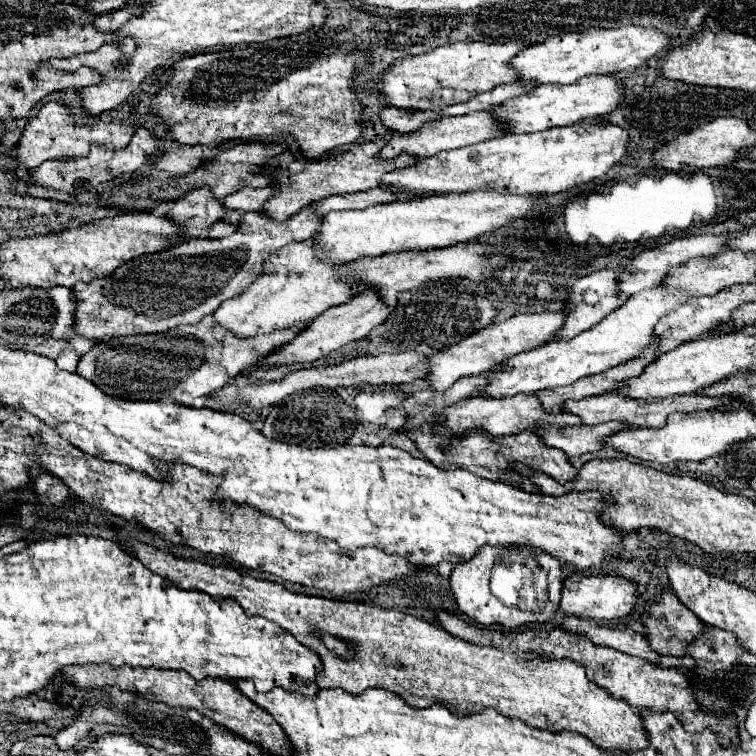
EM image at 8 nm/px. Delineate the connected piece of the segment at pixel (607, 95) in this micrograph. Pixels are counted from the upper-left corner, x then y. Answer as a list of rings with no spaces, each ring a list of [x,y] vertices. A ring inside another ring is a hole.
[[[592,74],[592,76],[580,78],[570,86],[540,84],[532,94],[506,100],[504,104],[496,106],[494,112],[504,124],[508,124],[510,132],[524,134],[524,132],[548,130],[552,126],[570,126],[586,118],[604,116],[608,112],[614,112],[620,100],[624,100],[624,88],[620,88],[620,80],[616,80],[610,74]]]

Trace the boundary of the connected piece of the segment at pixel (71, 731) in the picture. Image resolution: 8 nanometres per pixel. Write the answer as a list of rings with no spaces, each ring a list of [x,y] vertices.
[[[66,726],[56,734],[56,744],[60,750],[72,750],[78,744],[78,740],[82,740],[82,736],[78,736],[76,726]]]

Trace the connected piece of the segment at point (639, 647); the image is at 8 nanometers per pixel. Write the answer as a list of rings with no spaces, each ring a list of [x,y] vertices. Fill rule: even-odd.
[[[574,616],[566,618],[566,630],[576,632],[576,634],[584,634],[594,644],[600,644],[600,646],[606,646],[606,648],[610,646],[618,652],[632,654],[632,656],[644,658],[648,662],[658,660],[658,654],[648,646],[646,638],[642,634],[634,632],[634,630],[606,628],[606,626],[600,626],[596,620],[582,620],[582,618],[574,618]]]

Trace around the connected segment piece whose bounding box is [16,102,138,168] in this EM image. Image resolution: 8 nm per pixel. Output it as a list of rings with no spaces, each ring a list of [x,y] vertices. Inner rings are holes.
[[[48,102],[26,124],[22,138],[16,146],[16,156],[20,158],[20,162],[26,164],[26,168],[36,168],[44,160],[50,160],[50,158],[86,156],[90,144],[94,144],[94,142],[108,148],[108,150],[124,148],[124,146],[128,146],[128,142],[132,140],[136,130],[138,130],[136,124],[124,124],[118,120],[110,120],[110,122],[102,122],[102,124],[100,124],[100,120],[94,124],[78,124],[68,106],[64,106],[62,102]]]

